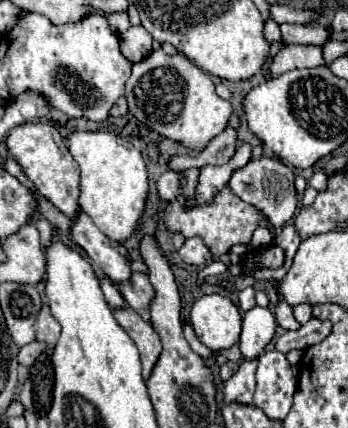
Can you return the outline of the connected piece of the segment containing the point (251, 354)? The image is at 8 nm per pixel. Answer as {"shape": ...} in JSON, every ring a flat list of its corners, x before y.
{"shape":[[255,306,243,314,243,332,239,338,239,346,243,352,243,358,251,360,263,354,265,346,271,342,275,334,275,316,269,308]]}

